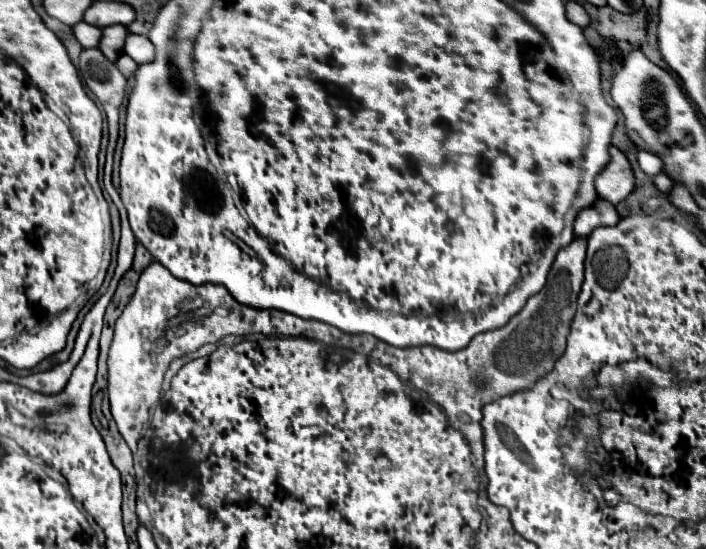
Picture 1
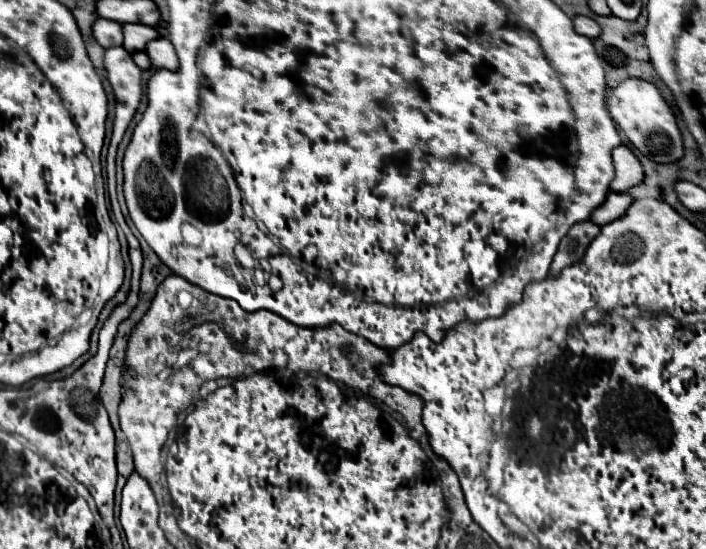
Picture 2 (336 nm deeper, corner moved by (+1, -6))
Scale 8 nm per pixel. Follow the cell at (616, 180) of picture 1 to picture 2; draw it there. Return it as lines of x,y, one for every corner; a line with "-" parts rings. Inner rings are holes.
625,147
613,149
613,163
615,163
615,179
611,181
611,191
625,193
643,179
643,167
639,159

